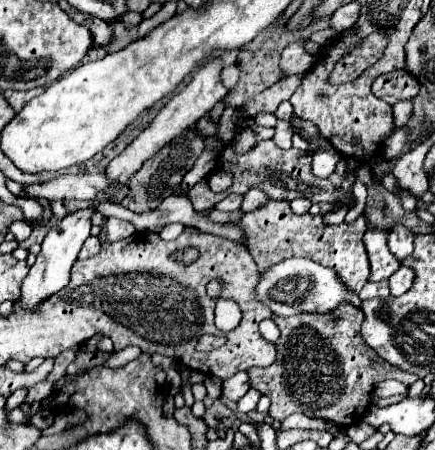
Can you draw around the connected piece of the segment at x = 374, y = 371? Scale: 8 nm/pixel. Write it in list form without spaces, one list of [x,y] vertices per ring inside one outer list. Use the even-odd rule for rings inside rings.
[[[339,305],[333,313],[301,313],[293,317],[273,317],[281,329],[277,361],[265,369],[249,369],[251,387],[271,399],[269,415],[277,421],[291,413],[305,413],[349,427],[359,423],[369,407],[369,395],[385,379],[401,379],[411,387],[419,377],[381,361],[361,337],[365,313],[353,305]],[[391,373],[391,377],[389,377]]]

